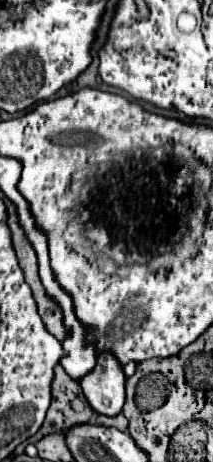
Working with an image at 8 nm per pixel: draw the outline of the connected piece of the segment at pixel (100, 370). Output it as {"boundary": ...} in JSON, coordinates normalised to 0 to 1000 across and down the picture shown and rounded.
{"boundary":[[[479,760],[451,781],[460,790],[385,816],[394,855],[451,894],[545,898],[582,877],[582,794],[516,760]]]}

